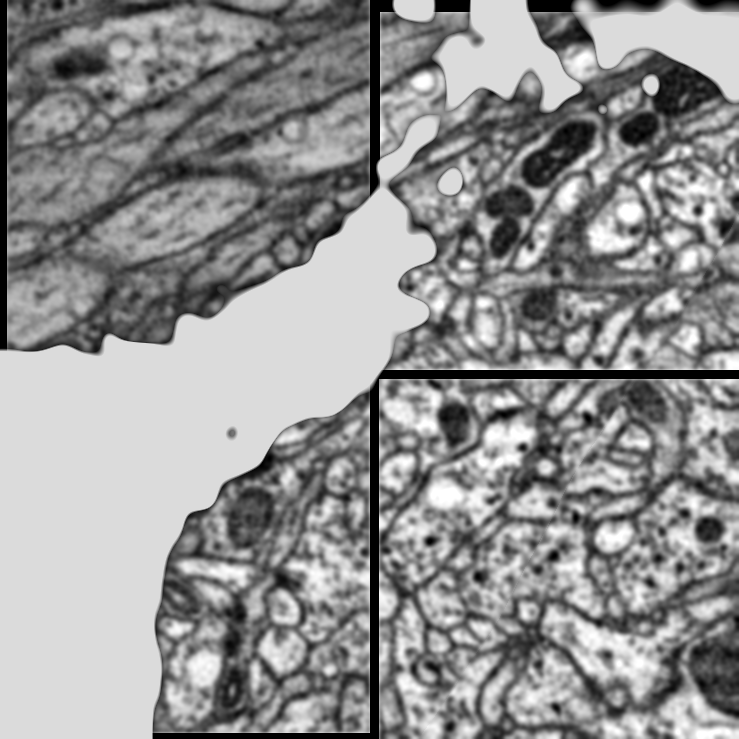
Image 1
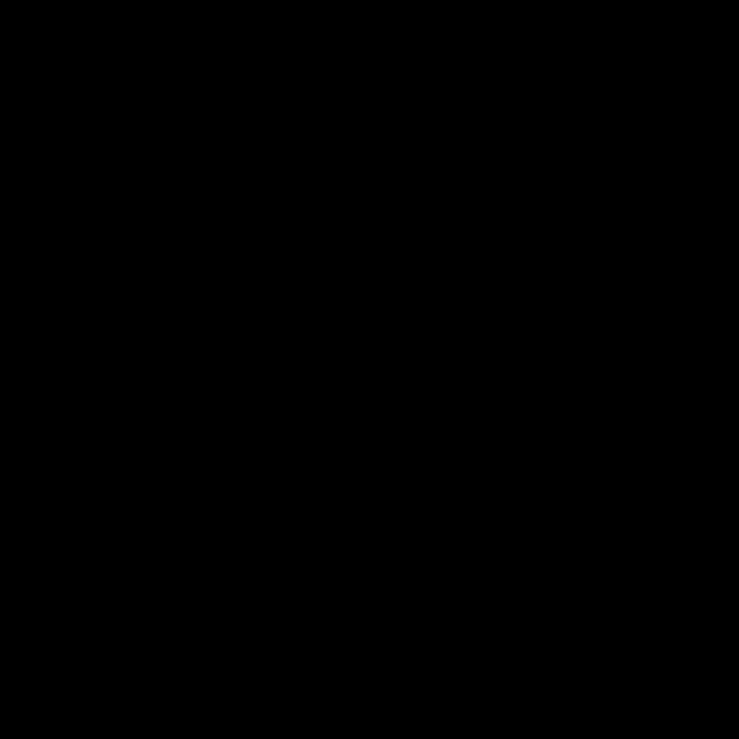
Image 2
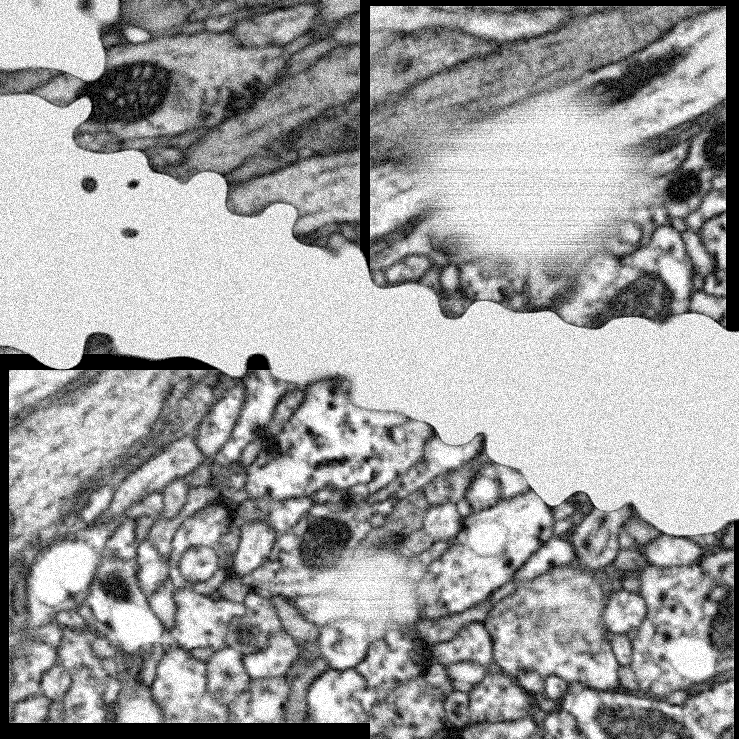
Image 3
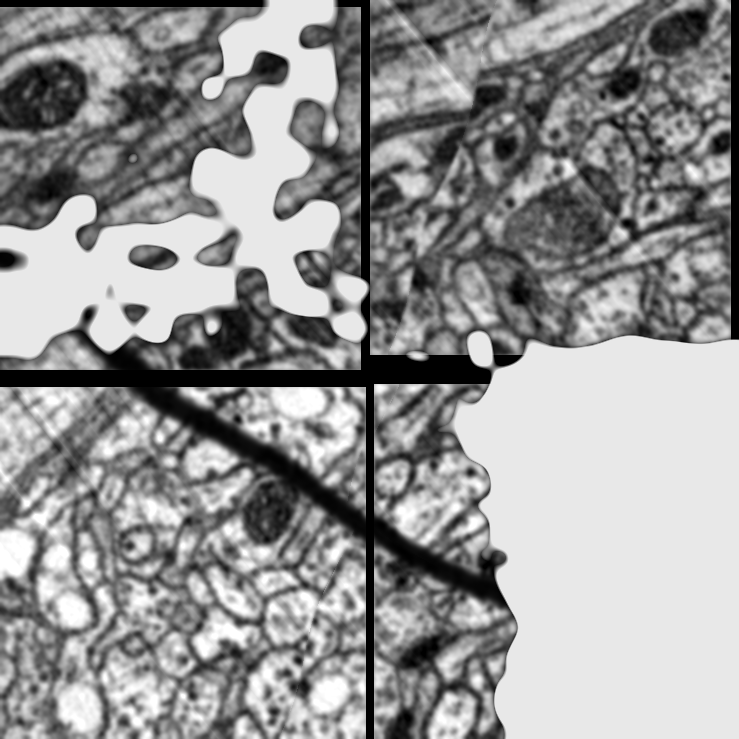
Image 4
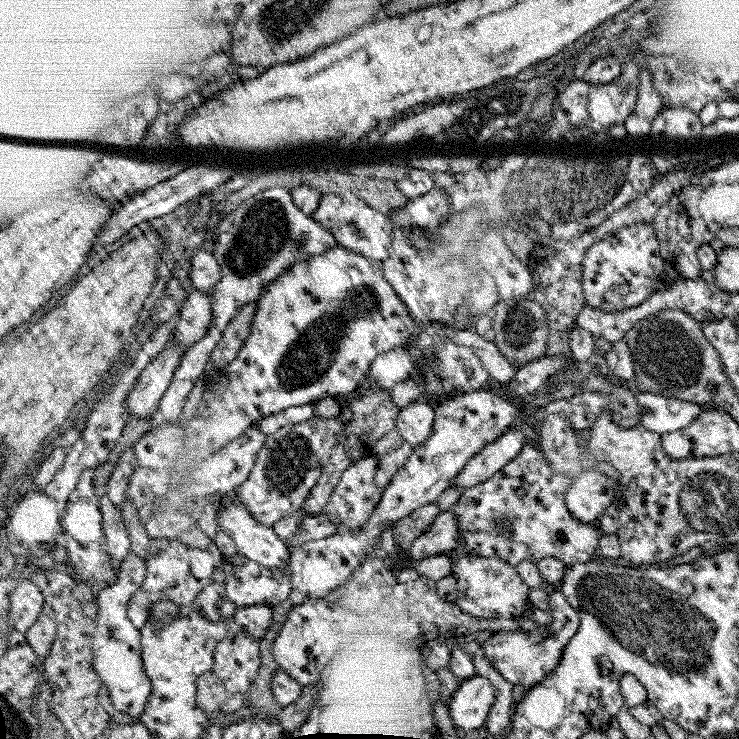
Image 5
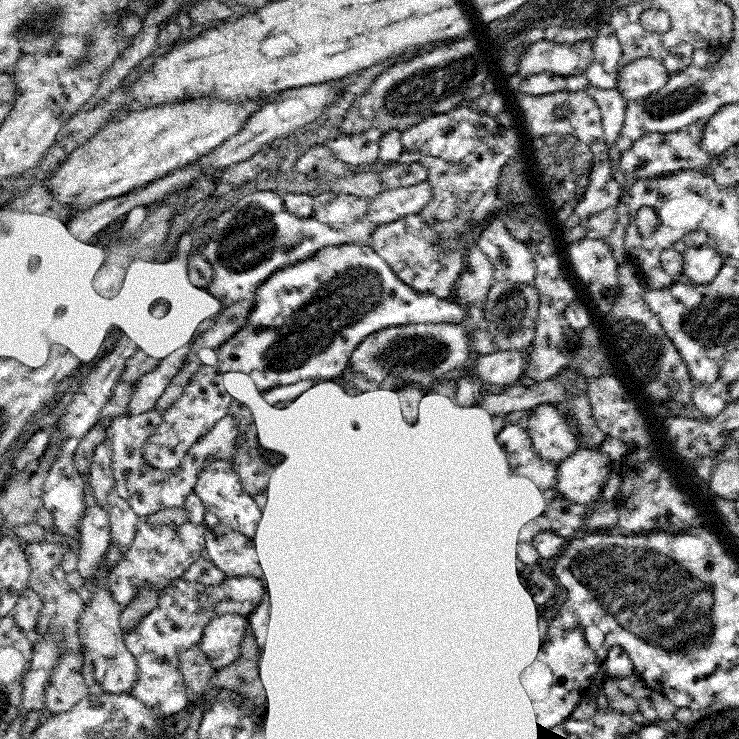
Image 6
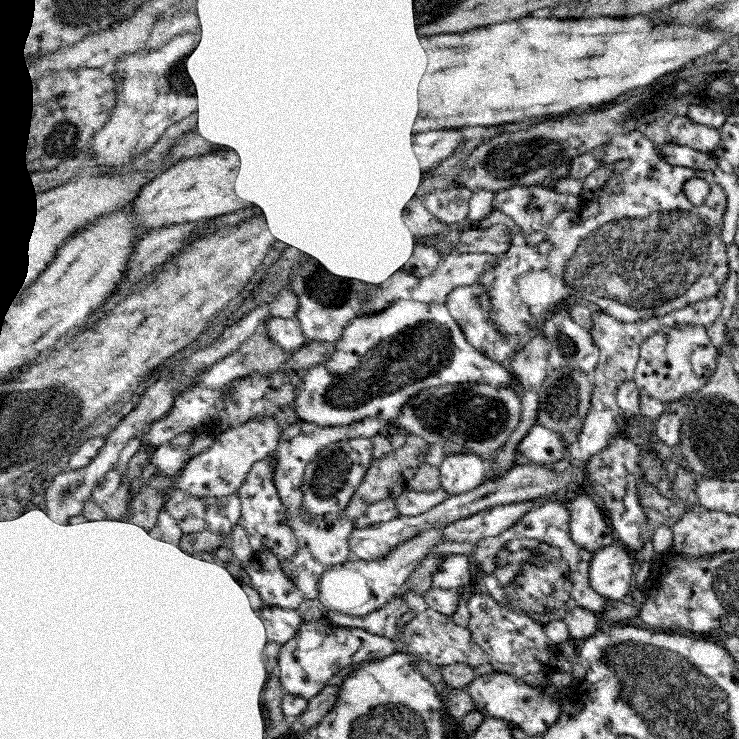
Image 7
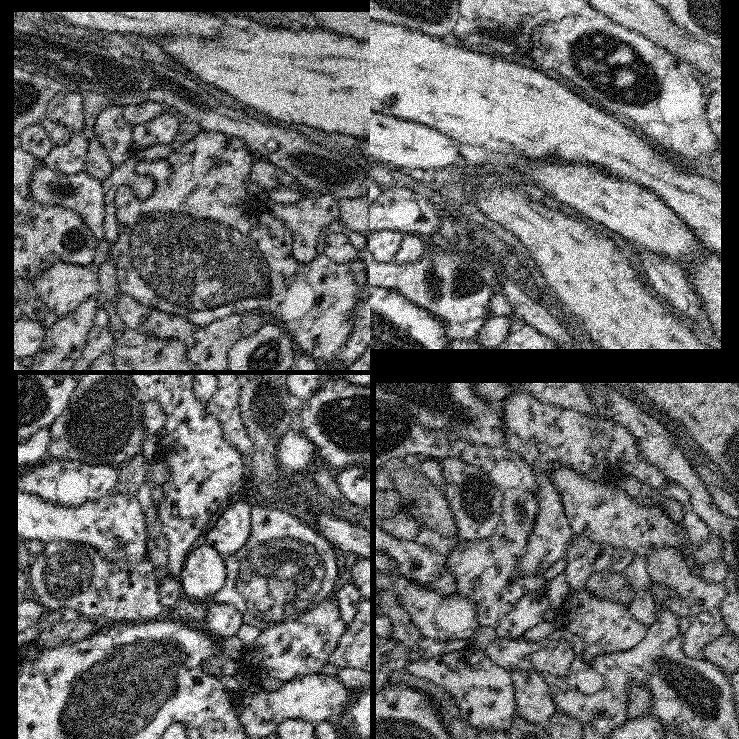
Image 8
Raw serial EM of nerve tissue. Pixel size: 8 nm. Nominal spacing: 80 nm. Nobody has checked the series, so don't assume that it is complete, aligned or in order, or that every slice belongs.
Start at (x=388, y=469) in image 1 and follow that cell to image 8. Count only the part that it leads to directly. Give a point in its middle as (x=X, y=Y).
(x=360, y=486)

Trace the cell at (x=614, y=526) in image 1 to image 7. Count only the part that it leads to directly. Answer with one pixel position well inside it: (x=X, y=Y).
(x=612, y=573)

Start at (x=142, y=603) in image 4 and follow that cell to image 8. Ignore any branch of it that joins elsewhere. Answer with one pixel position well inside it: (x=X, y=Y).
(x=604, y=626)

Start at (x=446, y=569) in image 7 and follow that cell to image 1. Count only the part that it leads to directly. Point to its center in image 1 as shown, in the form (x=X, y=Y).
(x=440, y=601)

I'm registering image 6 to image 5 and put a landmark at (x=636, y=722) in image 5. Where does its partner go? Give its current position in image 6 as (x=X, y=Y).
(x=625, y=694)

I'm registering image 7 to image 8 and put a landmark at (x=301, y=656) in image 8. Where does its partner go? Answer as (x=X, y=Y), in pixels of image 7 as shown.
(x=503, y=652)

